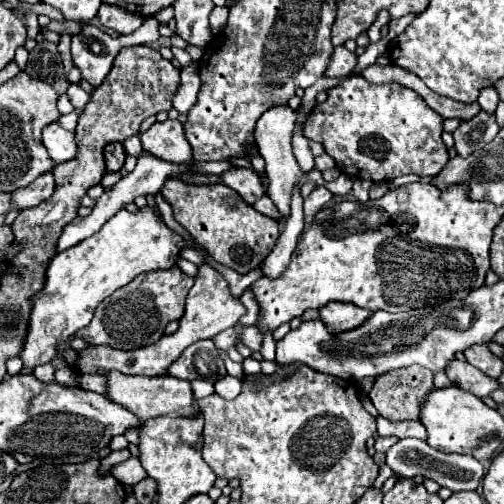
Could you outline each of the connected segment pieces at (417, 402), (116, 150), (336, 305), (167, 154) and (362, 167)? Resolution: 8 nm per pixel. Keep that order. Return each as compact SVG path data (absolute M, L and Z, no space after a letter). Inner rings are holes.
M409 366L409 368L399 368L399 370L391 370L379 378L375 378L375 384L369 392L371 402L375 404L377 412L391 420L419 420L421 416L421 404L425 402L427 394L435 388L433 386L433 372L427 370L425 366Z
M113 142L105 148L105 162L107 162L107 172L119 172L125 164L125 148L121 142Z
M329 302L319 312L323 324L327 326L327 330L331 330L331 334L355 330L355 326L361 326L373 314L371 310L363 310L359 306L345 304L345 302Z
M165 120L165 122L155 122L147 132L141 136L143 150L149 154L163 158L167 162L175 164L185 164L193 160L191 156L191 146L185 140L183 134L183 124L179 120Z
M349 76L327 94L327 100L317 104L305 120L303 136L321 142L343 174L389 182L403 174L435 176L447 164L449 154L441 140L443 118L413 90L395 82L371 84L361 76Z

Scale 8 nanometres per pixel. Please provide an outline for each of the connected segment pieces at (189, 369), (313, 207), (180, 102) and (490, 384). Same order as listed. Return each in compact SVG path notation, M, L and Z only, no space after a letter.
M199 340L171 364L169 374L183 380L207 380L215 384L227 376L227 370L213 340Z
M317 186L305 200L305 228L311 226L313 216L331 200L331 192L325 186Z
M197 66L181 68L181 84L179 90L175 92L173 98L173 108L181 114L187 114L187 110L195 104L197 100L197 90L199 90L199 74Z
M455 360L451 362L451 366L447 366L445 374L449 376L449 380L453 384L457 384L459 388L483 398L483 396L489 396L493 390L499 388L499 382L481 374L481 370L475 370L475 366L471 366L469 362L461 362L461 360Z

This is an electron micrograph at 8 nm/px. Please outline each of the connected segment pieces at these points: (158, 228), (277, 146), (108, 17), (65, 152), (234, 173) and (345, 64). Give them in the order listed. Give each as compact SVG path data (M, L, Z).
M145 206L137 212L129 212L125 208L119 210L97 234L59 252L47 268L45 288L33 296L29 332L19 354L23 364L35 368L51 362L75 336L75 332L91 322L95 308L107 296L143 272L167 270L175 266L181 258L179 252L185 246L193 248L191 240L181 234L167 234L167 226L159 214L151 206Z
M275 106L259 118L257 128L255 128L257 148L259 148L259 154L265 160L265 172L267 172L267 178L269 178L269 198L275 202L277 210L283 214L283 218L279 220L281 226L285 224L285 220L289 216L291 190L293 190L295 182L301 178L301 170L299 170L299 164L297 164L297 160L293 156L293 148L291 148L293 124L295 124L295 112L289 106Z
M105 3L101 4L98 15L102 26L113 29L120 35L134 32L144 20L139 14L133 14L133 12Z
M57 122L49 124L43 130L43 144L55 164L67 162L69 158L75 158L75 154L77 154L75 132L61 128Z
M233 168L233 170L225 172L221 178L223 178L223 184L233 188L247 204L255 204L265 194L265 190L259 182L259 176L253 170Z
M337 46L333 48L333 56L331 62L327 64L325 76L329 78L345 78L357 64L357 54L349 52L345 46Z

